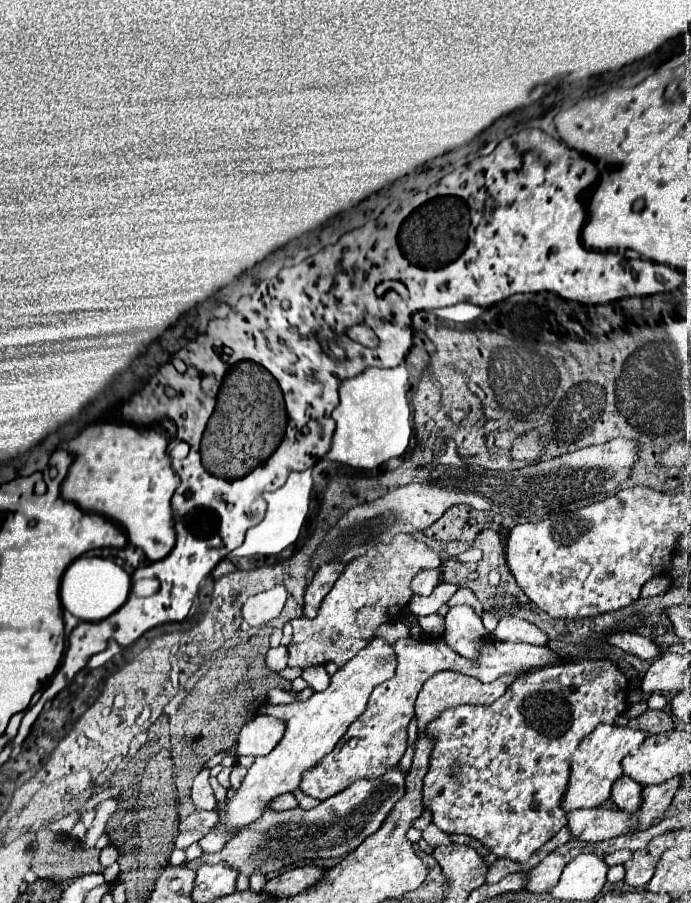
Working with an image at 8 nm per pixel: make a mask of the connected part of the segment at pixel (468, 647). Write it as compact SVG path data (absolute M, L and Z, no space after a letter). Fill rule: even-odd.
M470 605L450 607L444 621L446 625L442 637L448 641L448 645L452 645L452 649L456 649L456 653L464 657L476 657L480 641L484 641L484 637L490 637L482 625L482 619Z

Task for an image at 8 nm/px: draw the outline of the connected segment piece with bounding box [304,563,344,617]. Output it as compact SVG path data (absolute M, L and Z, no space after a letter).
M324 563L316 571L312 583L306 587L306 593L304 593L304 615L306 617L316 617L322 599L332 589L334 581L340 577L342 571L344 571L342 563Z

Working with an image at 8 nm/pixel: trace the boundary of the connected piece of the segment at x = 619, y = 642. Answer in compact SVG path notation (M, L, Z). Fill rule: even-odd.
M612 635L608 641L610 645L620 647L622 651L632 653L640 659L656 659L660 655L660 647L644 635Z

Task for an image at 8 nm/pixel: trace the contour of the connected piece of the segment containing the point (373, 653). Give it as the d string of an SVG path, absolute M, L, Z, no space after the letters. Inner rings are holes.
M374 639L362 651L358 651L358 655L354 655L342 669L338 669L332 675L326 691L314 693L308 701L262 707L260 713L278 717L286 723L286 733L270 755L256 757L254 765L248 769L234 797L228 799L222 809L216 809L218 813L216 825L198 841L202 851L216 853L224 849L234 835L238 835L244 827L262 817L264 809L268 809L268 803L272 799L296 791L300 787L302 775L308 769L316 767L336 747L340 737L346 733L348 725L366 709L372 689L382 681L390 679L394 675L394 669L396 669L396 655L392 653L392 645L384 643L382 639Z

